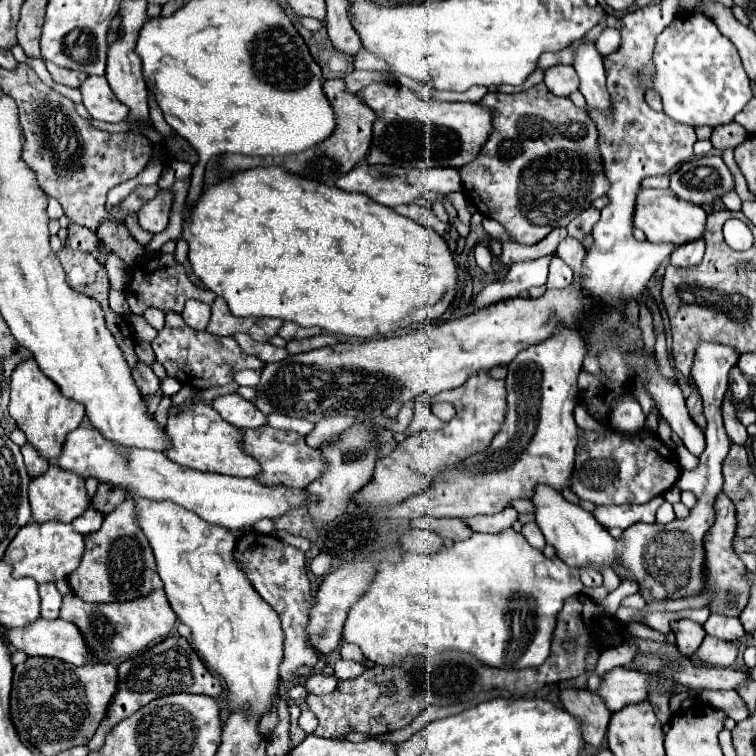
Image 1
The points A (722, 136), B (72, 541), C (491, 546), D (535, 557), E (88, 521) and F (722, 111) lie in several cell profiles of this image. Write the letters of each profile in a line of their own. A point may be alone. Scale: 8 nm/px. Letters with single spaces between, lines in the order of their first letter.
A
B
C D
E
F

